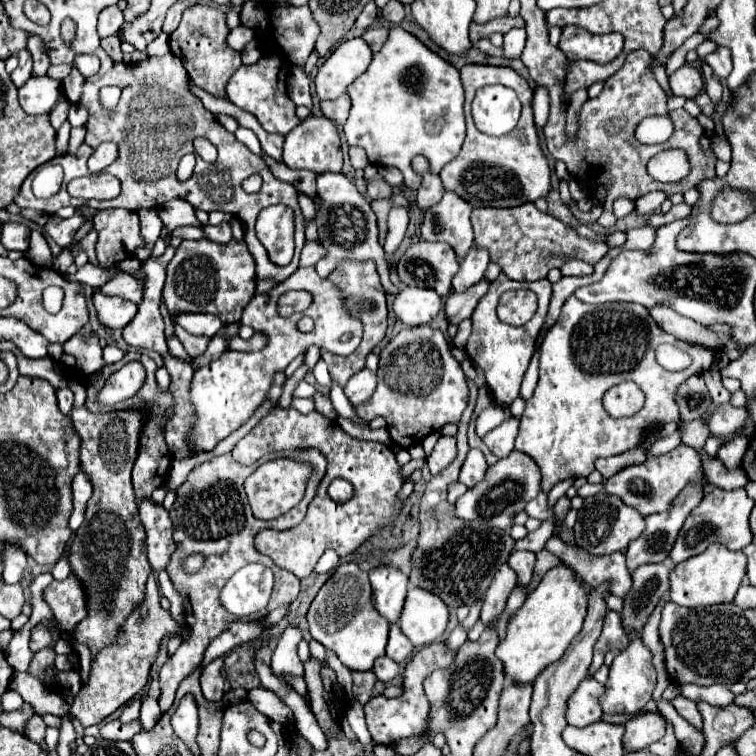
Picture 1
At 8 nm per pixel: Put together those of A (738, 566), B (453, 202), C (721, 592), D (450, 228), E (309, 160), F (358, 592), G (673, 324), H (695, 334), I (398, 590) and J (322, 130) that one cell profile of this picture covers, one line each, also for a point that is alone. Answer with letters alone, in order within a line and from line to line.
A C
B D
E J
F
G H
I

